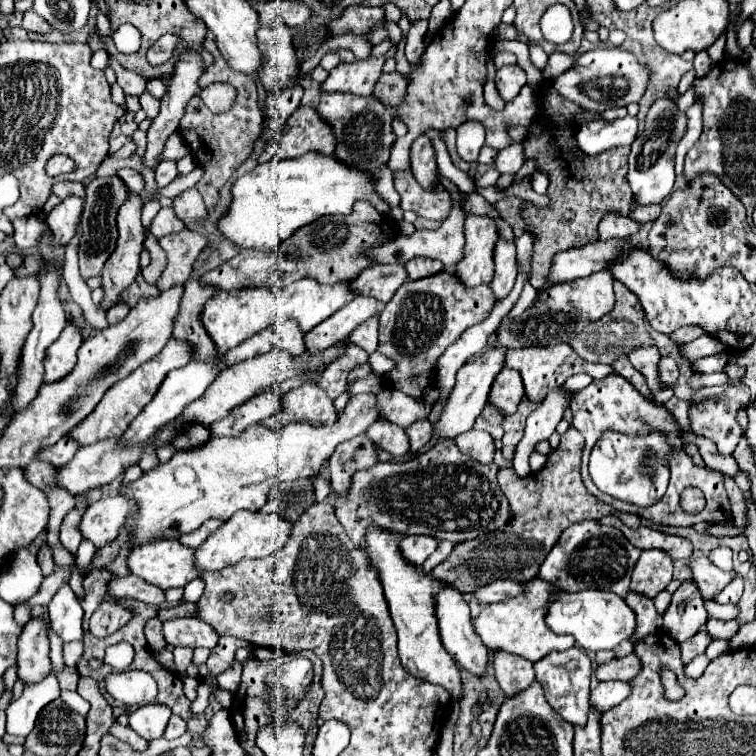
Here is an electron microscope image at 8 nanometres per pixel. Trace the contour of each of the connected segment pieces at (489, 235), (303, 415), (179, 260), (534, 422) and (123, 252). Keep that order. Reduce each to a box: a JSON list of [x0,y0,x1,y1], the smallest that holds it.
[[455,214,499,284],[263,384,337,428],[157,228,207,292],[513,388,571,476],[101,192,145,310]]

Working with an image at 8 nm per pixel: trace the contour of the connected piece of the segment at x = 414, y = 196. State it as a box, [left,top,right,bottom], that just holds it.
[395,172,451,220]

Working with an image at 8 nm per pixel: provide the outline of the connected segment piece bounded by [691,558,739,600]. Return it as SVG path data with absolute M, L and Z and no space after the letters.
M699 558L691 564L691 570L693 570L693 578L695 582L699 584L699 590L701 590L701 596L705 600L711 600L715 598L733 578L737 578L739 574L733 570L733 572L723 572L719 570L709 558Z

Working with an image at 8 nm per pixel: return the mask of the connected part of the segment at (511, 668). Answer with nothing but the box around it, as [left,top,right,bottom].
[493,650,535,696]

